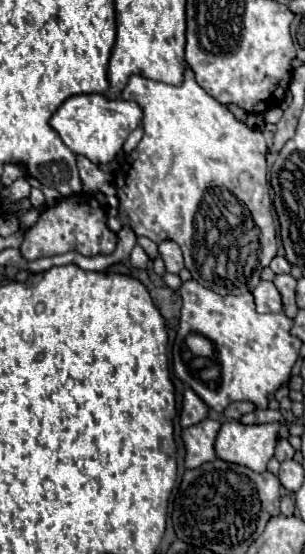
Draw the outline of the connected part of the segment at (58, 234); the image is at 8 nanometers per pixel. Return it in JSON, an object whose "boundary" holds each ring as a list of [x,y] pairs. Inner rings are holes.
{"boundary":[[[73,195],[45,209],[39,215],[37,223],[25,231],[20,252],[27,261],[35,261],[49,255],[61,255],[67,251],[77,251],[85,257],[95,257],[95,255],[113,253],[115,245],[117,245],[117,235],[107,227],[105,213],[101,211],[99,203],[93,197]]]}

